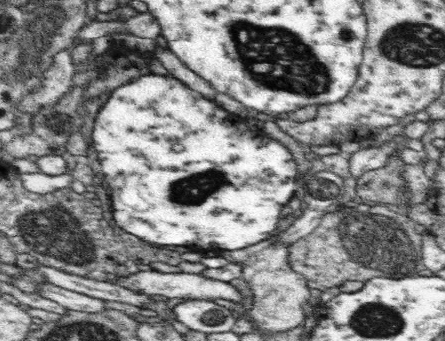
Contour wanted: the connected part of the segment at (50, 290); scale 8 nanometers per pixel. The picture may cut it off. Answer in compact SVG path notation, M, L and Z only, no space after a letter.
M42 282L39 285L40 297L46 297L50 301L56 301L67 310L74 310L84 313L102 313L106 310L104 300L92 297L83 293L76 293L58 287L50 282Z

